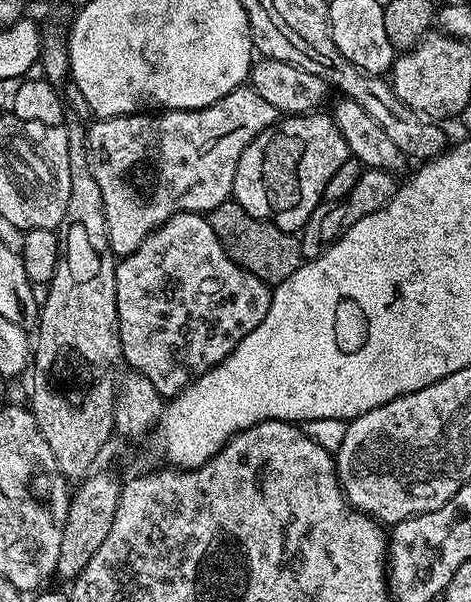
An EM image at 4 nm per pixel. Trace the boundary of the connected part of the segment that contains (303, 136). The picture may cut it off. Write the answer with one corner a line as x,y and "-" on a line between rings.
319,110
310,114
291,114
280,119
278,124
267,128
241,154
237,162
237,174
233,178
231,191
236,204
240,204
245,211
253,214
253,218
267,220
281,230
292,234
298,233
305,226
309,214
323,200
325,186
329,186
329,178
333,178
337,166
349,158
347,143
339,127
335,125
330,115
322,116

